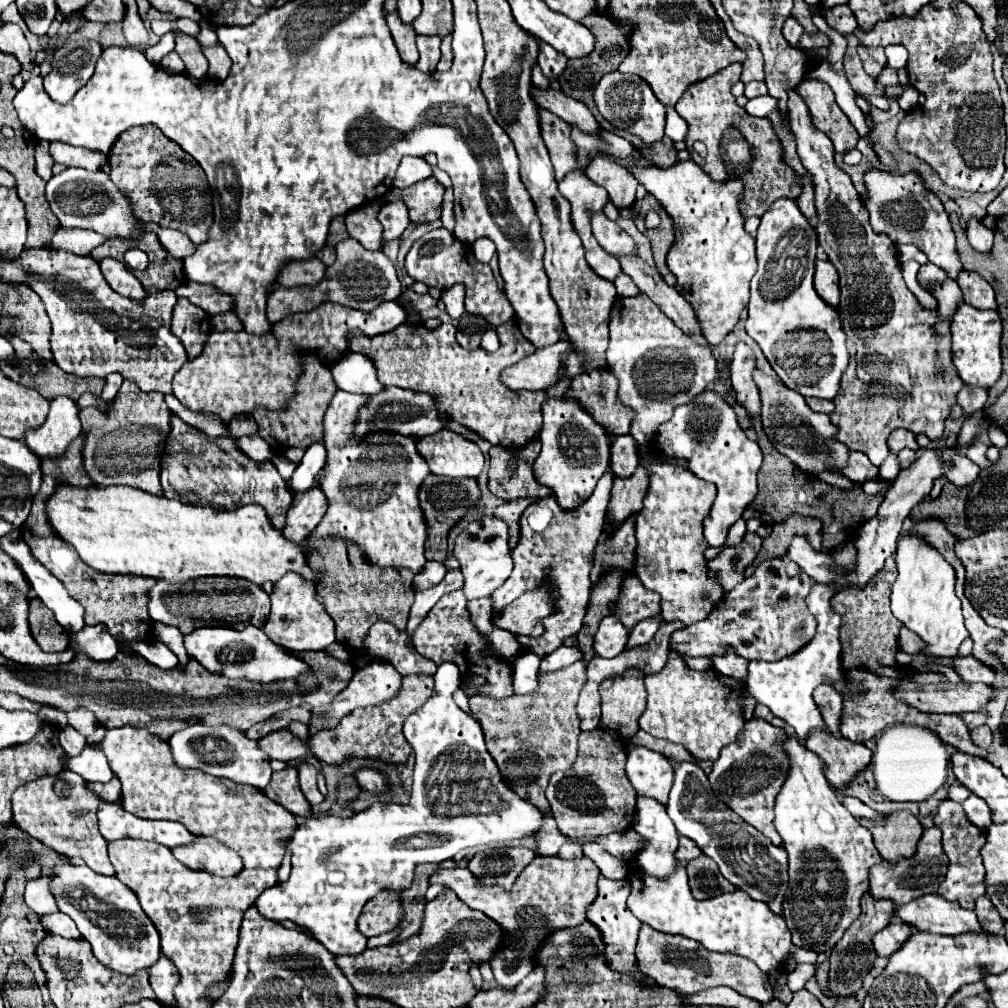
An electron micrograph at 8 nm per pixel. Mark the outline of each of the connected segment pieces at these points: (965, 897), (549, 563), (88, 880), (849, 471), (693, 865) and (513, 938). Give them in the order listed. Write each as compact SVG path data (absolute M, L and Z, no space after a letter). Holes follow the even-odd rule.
M944 801L944 805L938 805L938 811L934 815L934 825L942 829L942 817L944 821L948 821L948 825L952 827L952 837L956 845L942 845L944 853L948 855L948 873L944 877L944 881L938 887L938 893L948 899L958 903L964 909L974 909L974 901L986 893L986 885L984 885L984 865L982 865L982 857L980 857L980 849L986 843L986 835L982 829L974 827L968 819L966 813L962 811L960 803L954 801Z
M606 471L602 475L602 479L598 481L594 493L574 511L562 511L554 497L546 497L542 499L538 505L550 507L552 511L552 521L548 523L548 527L540 533L534 531L534 535L524 535L520 539L520 543L516 545L516 549L512 551L512 559L514 559L514 571L508 577L508 581L496 589L492 593L494 599L494 609L502 609L504 605L508 605L510 601L514 601L516 597L520 597L526 589L538 589L544 585L544 581L550 581L550 591L552 597L556 599L556 607L558 613L554 613L552 617L544 619L544 627L546 633L542 637L530 639L530 637L518 637L518 641L532 653L536 653L538 657L546 657L550 655L554 649L558 649L562 645L562 641L574 633L580 631L584 613L586 613L586 605L590 599L590 569L592 569L592 553L594 547L598 543L598 537L604 533L604 521L606 521L606 507L610 501L610 487L612 487L612 473ZM550 573L550 577L546 579L544 575Z
M60 861L60 865L54 865L54 873L50 877L52 877L52 893L56 893L58 909L62 913L66 913L68 917L72 917L78 931L92 945L92 951L102 965L110 967L112 971L124 973L124 975L134 975L136 971L148 969L158 961L160 935L158 935L156 927L152 925L152 921L142 911L134 891L128 889L126 885L122 885L118 877L106 877L106 875L100 875L100 873L88 869L88 865L84 865L84 863L68 863L68 861Z
M850 451L848 453L848 463L844 465L844 469L830 469L832 473L842 473L846 479L850 481L864 481L864 479L874 479L878 477L878 467L872 465L868 461L868 457L864 457L864 453L858 451Z
M700 855L688 861L686 871L690 879L688 885L696 899L708 899L708 897L716 897L728 891L736 891L734 885L728 885L728 881L724 881L722 873L716 869L716 863L710 857Z
M534 857L512 889L484 887L466 867L440 869L430 881L448 885L470 909L482 911L502 927L506 935L502 937L498 955L492 955L490 967L500 987L514 989L536 967L536 949L540 949L540 943L544 943L550 933L570 929L586 921L586 909L596 899L598 877L600 869L588 857L572 861L564 861L560 857Z

